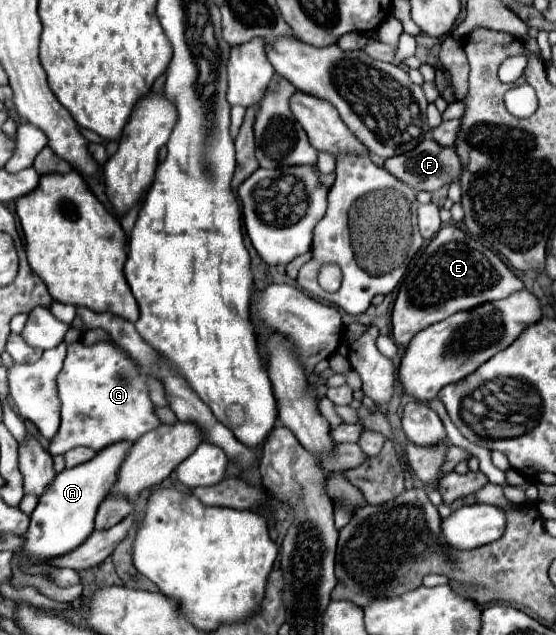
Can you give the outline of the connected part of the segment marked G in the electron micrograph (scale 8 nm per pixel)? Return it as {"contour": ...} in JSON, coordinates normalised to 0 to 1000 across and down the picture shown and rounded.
{"contour":[[[144,539],[122,542],[115,580],[104,589],[101,605],[112,633],[112,665],[104,683],[83,706],[90,718],[115,715],[137,702],[169,706],[176,712],[216,693],[241,696],[255,683],[288,671],[259,592],[252,592],[248,576],[198,539],[169,545],[151,545]]]}

